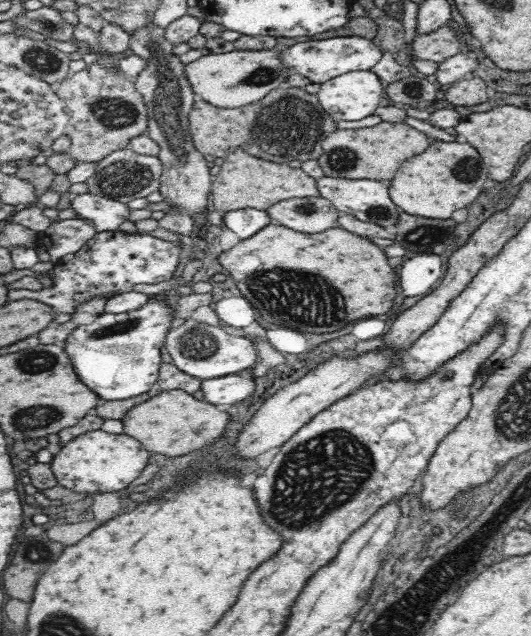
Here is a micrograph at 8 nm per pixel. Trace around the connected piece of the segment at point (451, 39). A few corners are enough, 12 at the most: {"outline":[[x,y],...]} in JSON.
{"outline":[[453,30],[416,36],[417,58],[437,64],[460,53]]}

